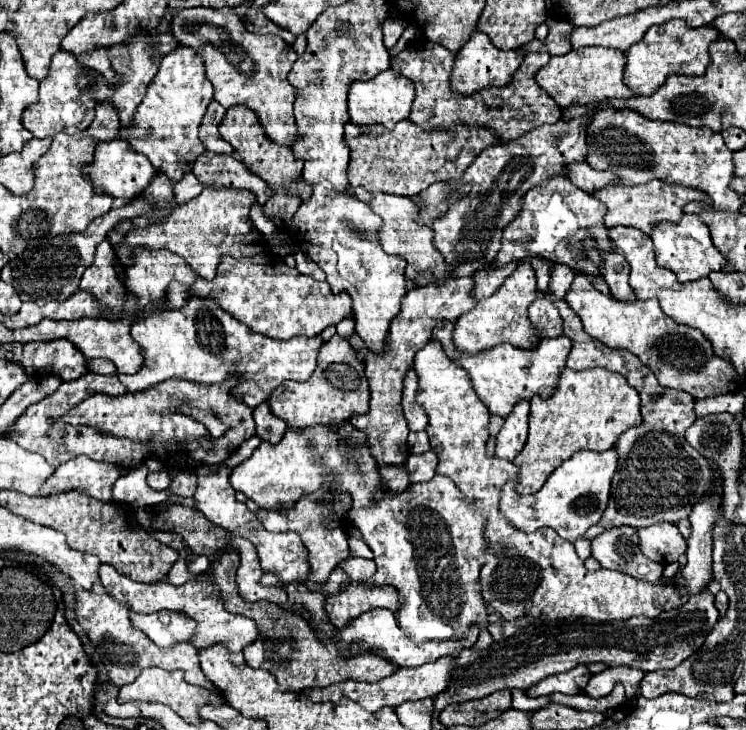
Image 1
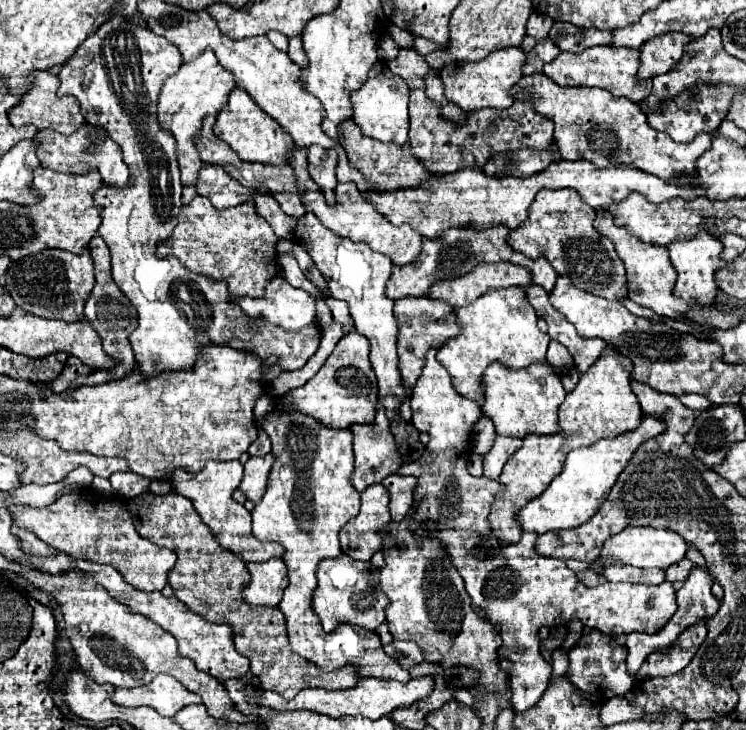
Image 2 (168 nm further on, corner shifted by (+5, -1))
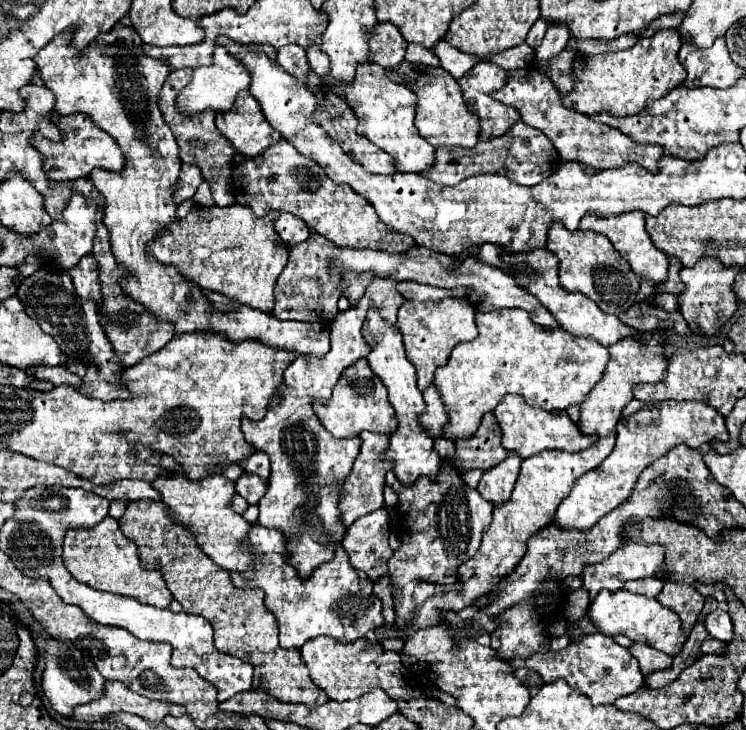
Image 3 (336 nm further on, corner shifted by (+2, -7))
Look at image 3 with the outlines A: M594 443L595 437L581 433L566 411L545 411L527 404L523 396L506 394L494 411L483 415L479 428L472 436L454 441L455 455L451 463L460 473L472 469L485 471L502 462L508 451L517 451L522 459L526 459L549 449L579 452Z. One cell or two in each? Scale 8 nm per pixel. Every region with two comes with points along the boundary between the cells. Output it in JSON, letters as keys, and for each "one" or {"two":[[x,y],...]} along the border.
{"A":{"two":[[492,412],[499,427],[500,442],[508,450]]}}

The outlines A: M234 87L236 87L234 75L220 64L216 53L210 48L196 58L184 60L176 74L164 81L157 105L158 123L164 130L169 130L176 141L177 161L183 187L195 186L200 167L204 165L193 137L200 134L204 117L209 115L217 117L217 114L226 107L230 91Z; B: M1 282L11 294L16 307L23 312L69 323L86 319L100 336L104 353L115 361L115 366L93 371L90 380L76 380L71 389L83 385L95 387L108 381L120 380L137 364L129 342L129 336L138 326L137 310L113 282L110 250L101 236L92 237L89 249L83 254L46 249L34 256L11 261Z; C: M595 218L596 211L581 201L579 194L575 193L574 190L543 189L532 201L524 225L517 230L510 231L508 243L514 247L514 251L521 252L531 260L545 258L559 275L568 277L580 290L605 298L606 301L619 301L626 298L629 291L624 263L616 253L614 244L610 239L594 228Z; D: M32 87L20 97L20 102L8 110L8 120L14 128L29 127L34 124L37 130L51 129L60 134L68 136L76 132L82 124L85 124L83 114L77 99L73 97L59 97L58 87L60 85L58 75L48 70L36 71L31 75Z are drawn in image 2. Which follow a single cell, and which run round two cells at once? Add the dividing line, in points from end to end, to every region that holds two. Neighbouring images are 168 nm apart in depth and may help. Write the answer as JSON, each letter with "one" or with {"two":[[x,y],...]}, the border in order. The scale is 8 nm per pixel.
{"A":"one","B":{"two":[[88,250],[93,267],[94,283],[83,306],[85,318]]},"C":"one","D":"one"}

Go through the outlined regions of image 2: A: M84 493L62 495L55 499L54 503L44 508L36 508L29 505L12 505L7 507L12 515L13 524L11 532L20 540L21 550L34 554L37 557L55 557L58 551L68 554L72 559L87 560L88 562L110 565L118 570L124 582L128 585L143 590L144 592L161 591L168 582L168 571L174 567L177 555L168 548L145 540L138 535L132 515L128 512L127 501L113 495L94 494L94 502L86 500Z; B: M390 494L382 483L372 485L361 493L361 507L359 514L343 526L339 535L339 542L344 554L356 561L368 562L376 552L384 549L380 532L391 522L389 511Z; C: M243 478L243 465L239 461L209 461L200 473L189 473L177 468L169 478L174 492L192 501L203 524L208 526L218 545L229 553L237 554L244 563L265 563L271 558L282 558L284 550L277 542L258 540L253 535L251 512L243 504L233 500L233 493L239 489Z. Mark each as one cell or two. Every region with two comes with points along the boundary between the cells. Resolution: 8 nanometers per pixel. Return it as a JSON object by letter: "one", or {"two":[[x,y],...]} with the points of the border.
{"A":{"two":[[13,523],[29,529],[58,550]]},"B":"one","C":"one"}

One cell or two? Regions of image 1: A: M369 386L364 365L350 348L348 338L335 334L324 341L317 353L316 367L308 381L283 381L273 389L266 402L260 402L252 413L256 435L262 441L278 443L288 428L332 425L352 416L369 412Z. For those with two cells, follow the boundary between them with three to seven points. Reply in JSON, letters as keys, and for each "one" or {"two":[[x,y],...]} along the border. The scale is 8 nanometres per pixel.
{"A":{"two":[[266,402],[270,411],[288,427]]}}

